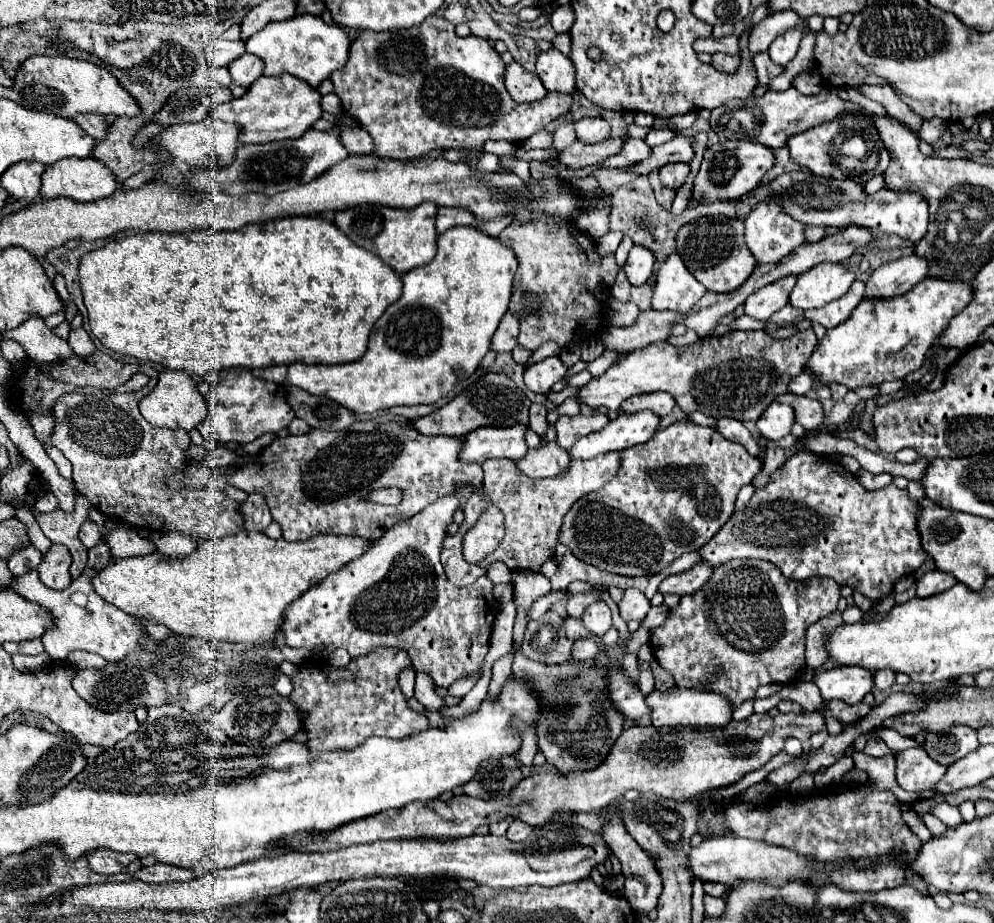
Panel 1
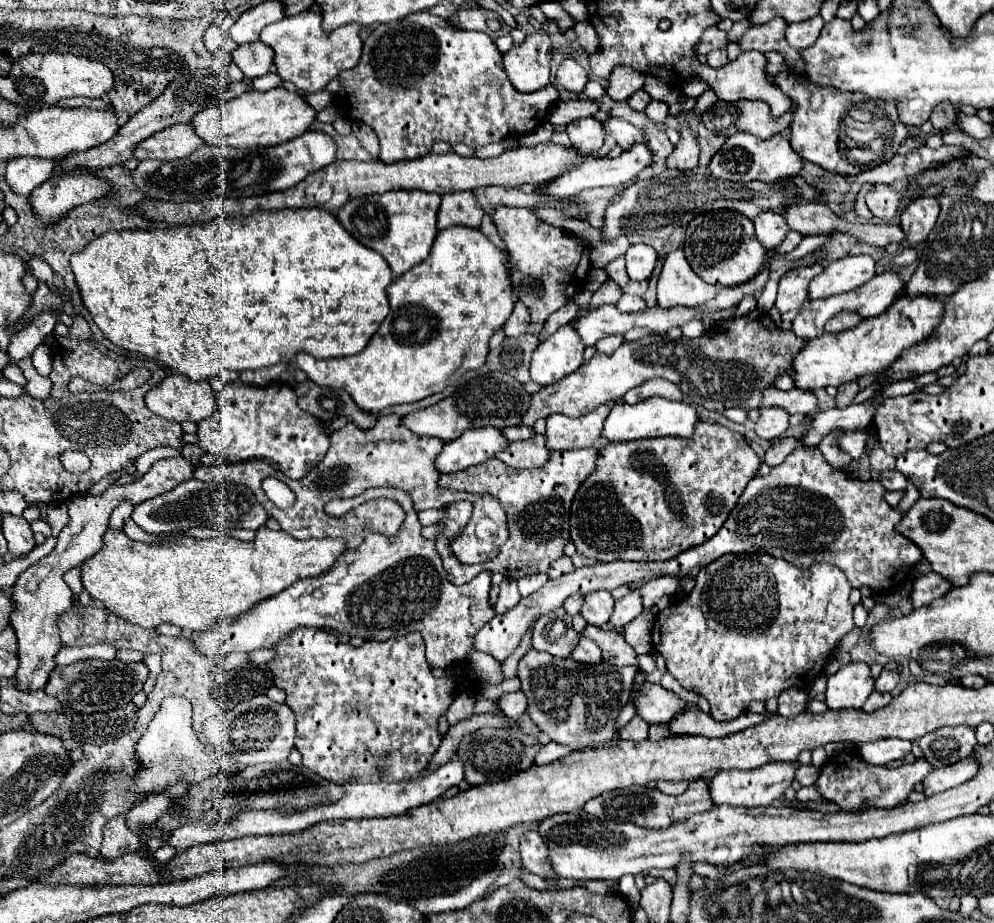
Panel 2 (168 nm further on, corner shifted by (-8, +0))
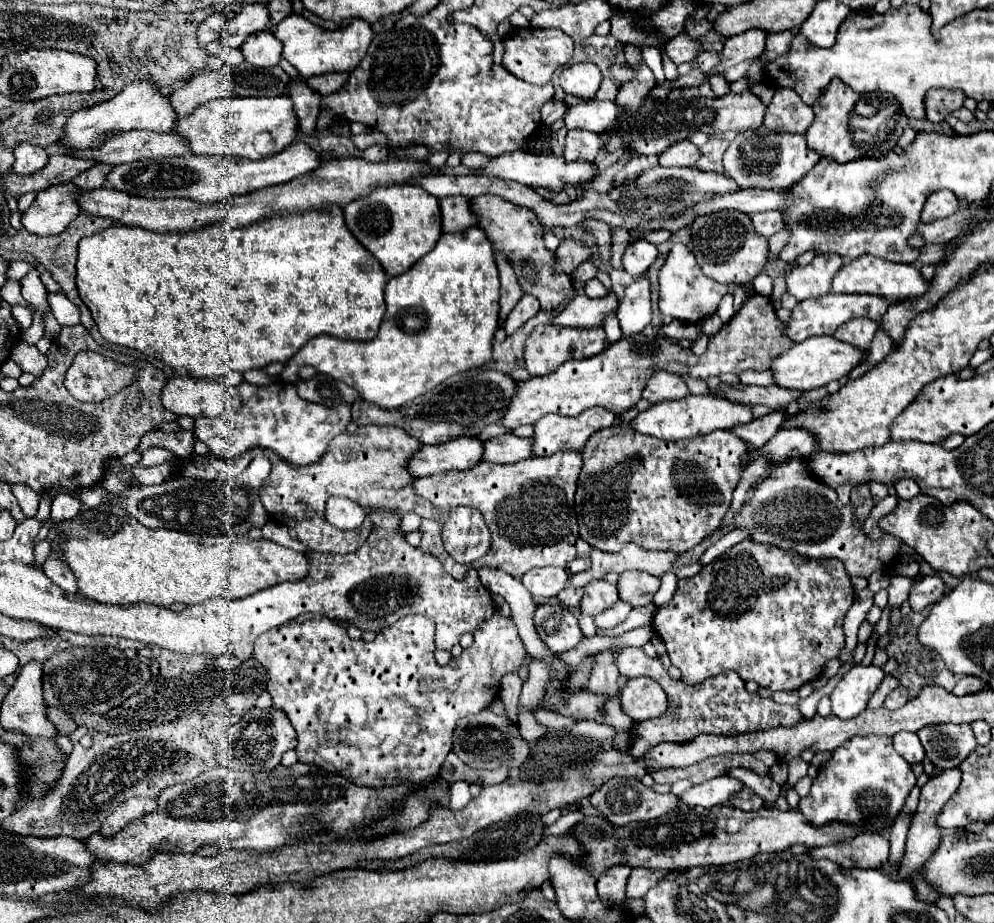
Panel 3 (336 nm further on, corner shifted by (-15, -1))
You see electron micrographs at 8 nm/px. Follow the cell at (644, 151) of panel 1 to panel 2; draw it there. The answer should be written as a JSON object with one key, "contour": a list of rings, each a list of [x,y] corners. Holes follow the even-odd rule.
{"contour":[[[609,117],[605,123],[603,123],[603,129],[605,133],[613,135],[617,139],[617,143],[621,145],[621,149],[631,149],[635,143],[643,143],[643,135],[641,135],[641,129],[633,127],[629,121],[625,119],[619,119],[619,117]]]}

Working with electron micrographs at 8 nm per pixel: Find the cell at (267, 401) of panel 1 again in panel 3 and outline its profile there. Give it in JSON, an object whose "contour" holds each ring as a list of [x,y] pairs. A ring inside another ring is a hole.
{"contour":[[[242,382],[240,386],[230,388],[226,386],[224,392],[224,410],[216,418],[198,418],[194,434],[200,442],[204,442],[210,452],[218,458],[236,458],[252,448],[268,448],[272,452],[278,452],[280,458],[286,462],[292,462],[292,466],[308,466],[308,462],[318,462],[324,456],[324,450],[336,438],[344,432],[346,424],[350,422],[350,404],[336,406],[336,408],[324,408],[320,404],[312,404],[302,400],[296,394],[296,386],[288,382],[274,382],[268,386],[254,386],[248,382]]]}

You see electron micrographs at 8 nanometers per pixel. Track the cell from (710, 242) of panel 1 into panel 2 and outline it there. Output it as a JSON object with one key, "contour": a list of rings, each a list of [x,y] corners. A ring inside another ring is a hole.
{"contour":[[[707,211],[697,215],[685,231],[685,257],[693,271],[715,287],[735,287],[753,279],[763,263],[767,249],[757,241],[753,221],[737,211]]]}

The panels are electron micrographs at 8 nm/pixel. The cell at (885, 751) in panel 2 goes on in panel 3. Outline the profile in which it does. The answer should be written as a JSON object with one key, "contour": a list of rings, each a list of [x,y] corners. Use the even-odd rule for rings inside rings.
{"contour":[[[900,732],[894,738],[894,750],[906,758],[906,762],[922,762],[924,760],[924,748],[920,746],[920,738],[912,732]]]}

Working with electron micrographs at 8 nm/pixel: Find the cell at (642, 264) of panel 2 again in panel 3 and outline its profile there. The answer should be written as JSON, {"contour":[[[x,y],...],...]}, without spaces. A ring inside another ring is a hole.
{"contour":[[[640,240],[640,242],[634,242],[634,244],[628,246],[622,264],[624,264],[624,270],[628,274],[638,278],[638,276],[644,276],[650,270],[650,266],[656,262],[656,258],[658,258],[656,246]]]}

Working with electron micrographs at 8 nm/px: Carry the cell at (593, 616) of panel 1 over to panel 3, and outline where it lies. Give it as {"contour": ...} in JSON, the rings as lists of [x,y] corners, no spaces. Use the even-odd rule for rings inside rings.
{"contour":[[[592,580],[584,586],[584,598],[580,602],[580,608],[588,616],[596,616],[608,606],[612,606],[618,600],[618,590],[616,586],[608,584],[606,580]]]}

